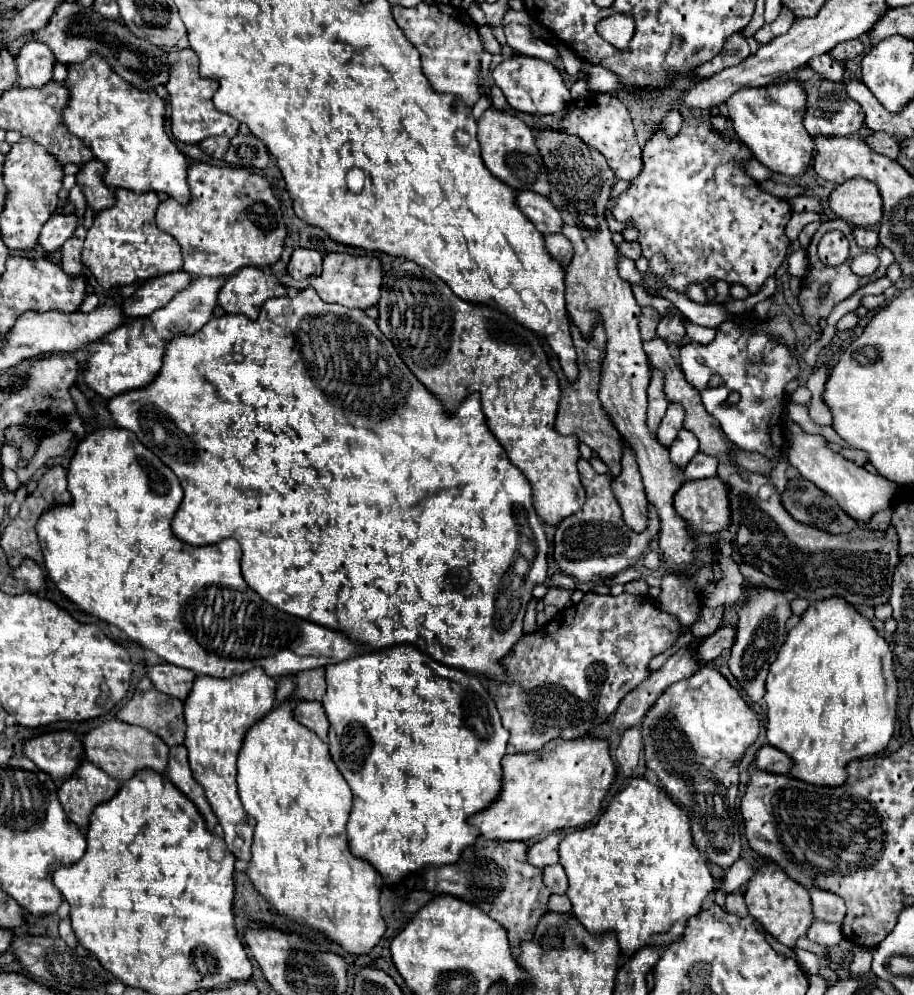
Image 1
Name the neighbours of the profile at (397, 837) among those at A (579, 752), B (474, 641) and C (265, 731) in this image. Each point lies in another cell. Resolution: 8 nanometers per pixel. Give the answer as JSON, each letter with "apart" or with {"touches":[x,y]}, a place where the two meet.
{"A":{"touches":[492,803]},"B":{"touches":[427,655]},"C":{"touches":[349,812]}}

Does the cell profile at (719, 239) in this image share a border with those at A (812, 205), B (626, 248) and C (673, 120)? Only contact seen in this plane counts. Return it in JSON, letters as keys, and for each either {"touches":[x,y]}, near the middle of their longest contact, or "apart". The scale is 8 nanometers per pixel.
{"A":{"touches":[790,205]},"B":{"touches":[639,246]},"C":{"touches":[666,132]}}

